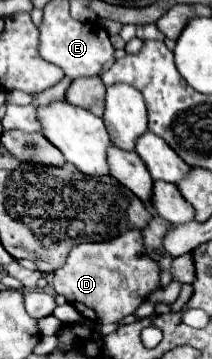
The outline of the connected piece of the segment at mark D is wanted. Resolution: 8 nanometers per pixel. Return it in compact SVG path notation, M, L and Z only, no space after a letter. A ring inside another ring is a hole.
M126 230L118 238L106 242L84 242L70 250L66 268L54 272L54 290L64 296L84 318L96 324L116 324L144 302L144 298L160 288L156 264L144 252L140 230Z

